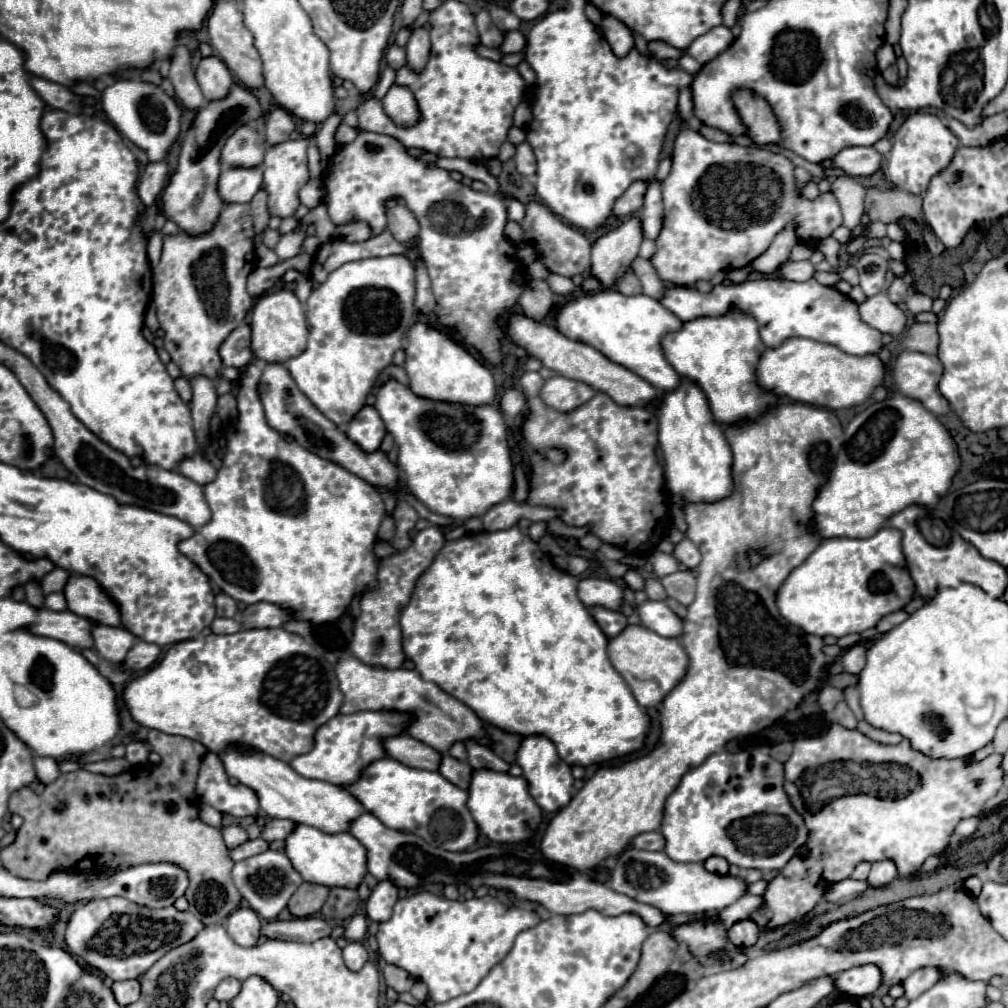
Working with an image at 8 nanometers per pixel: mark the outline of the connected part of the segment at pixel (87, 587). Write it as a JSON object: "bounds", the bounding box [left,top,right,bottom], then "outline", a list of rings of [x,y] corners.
{"bounds":[64,576,120,626],"outline":[[[70,576],[64,586],[64,596],[68,610],[84,616],[96,624],[120,626],[118,606],[108,598],[108,594],[88,576]]]}

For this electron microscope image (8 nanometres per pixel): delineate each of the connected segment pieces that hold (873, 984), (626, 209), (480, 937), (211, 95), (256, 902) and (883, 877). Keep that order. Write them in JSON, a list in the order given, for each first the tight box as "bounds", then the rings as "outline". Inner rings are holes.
[{"bounds":[834,964,882,998],"outline":[[[866,964],[866,966],[858,966],[858,968],[850,968],[842,974],[838,974],[834,978],[834,990],[838,994],[842,994],[844,998],[864,998],[876,992],[876,988],[880,986],[882,976],[880,970],[874,964]]]},{"bounds":[614,180,648,216],"outline":[[[636,180],[630,184],[630,188],[616,200],[614,206],[614,216],[628,216],[634,214],[642,208],[644,204],[644,194],[646,194],[648,182],[646,180]]]},{"bounds":[376,892,540,1002],"outline":[[[416,892],[396,902],[392,918],[380,924],[376,940],[378,940],[380,954],[388,964],[404,968],[408,974],[424,980],[434,1002],[448,1002],[456,996],[462,996],[474,990],[474,986],[478,986],[478,982],[488,974],[488,970],[492,970],[492,966],[496,966],[510,952],[516,936],[522,930],[536,926],[538,922],[540,918],[536,912],[506,908],[496,898],[490,898],[490,896],[456,902],[456,900],[438,898],[430,892]]]},{"bounds":[196,56,234,102],"outline":[[[216,56],[200,60],[200,64],[196,68],[196,80],[208,102],[226,98],[226,94],[234,86],[234,78],[232,78],[230,70]]]},{"bounds":[232,850,304,920],"outline":[[[268,850],[266,854],[236,862],[232,868],[232,880],[238,886],[242,898],[248,902],[248,906],[264,920],[276,920],[276,916],[286,908],[290,896],[304,882],[302,876],[294,870],[290,858],[278,850]]]},{"bounds":[866,860,896,888],"outline":[[[882,860],[882,862],[872,864],[872,872],[866,882],[870,888],[882,888],[890,884],[894,878],[896,878],[896,866],[890,860]]]}]

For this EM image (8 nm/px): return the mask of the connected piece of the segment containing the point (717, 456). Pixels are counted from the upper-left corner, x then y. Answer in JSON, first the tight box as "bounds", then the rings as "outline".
{"bounds":[658,380,734,502],"outline":[[[682,380],[676,390],[662,394],[658,422],[658,442],[668,476],[668,490],[674,502],[718,502],[730,496],[734,490],[732,450],[724,430],[712,418],[706,394],[690,380]]]}

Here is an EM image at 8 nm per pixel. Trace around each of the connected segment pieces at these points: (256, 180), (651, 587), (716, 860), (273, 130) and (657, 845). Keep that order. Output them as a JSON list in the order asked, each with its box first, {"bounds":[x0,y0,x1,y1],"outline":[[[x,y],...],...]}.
[{"bounds":[218,166,262,204],"outline":[[[222,166],[218,176],[218,196],[222,204],[236,204],[236,202],[250,202],[252,196],[262,186],[262,168],[242,170],[242,168],[228,168]]]},{"bounds":[644,580,668,600],"outline":[[[646,580],[644,592],[646,592],[646,596],[648,596],[650,600],[666,600],[666,598],[668,598],[664,586],[662,586],[658,580]]]},{"bounds":[704,856,728,874],"outline":[[[710,856],[704,862],[704,866],[706,866],[706,870],[714,870],[716,874],[728,874],[728,862],[722,856]]]},{"bounds":[266,108,294,146],"outline":[[[274,108],[270,116],[266,118],[266,142],[268,146],[276,146],[280,142],[286,142],[290,138],[290,132],[294,130],[294,120],[284,108]]]},{"bounds":[632,832,666,850],"outline":[[[646,832],[632,840],[632,846],[642,848],[642,850],[664,850],[664,844],[666,840],[660,832]]]}]

